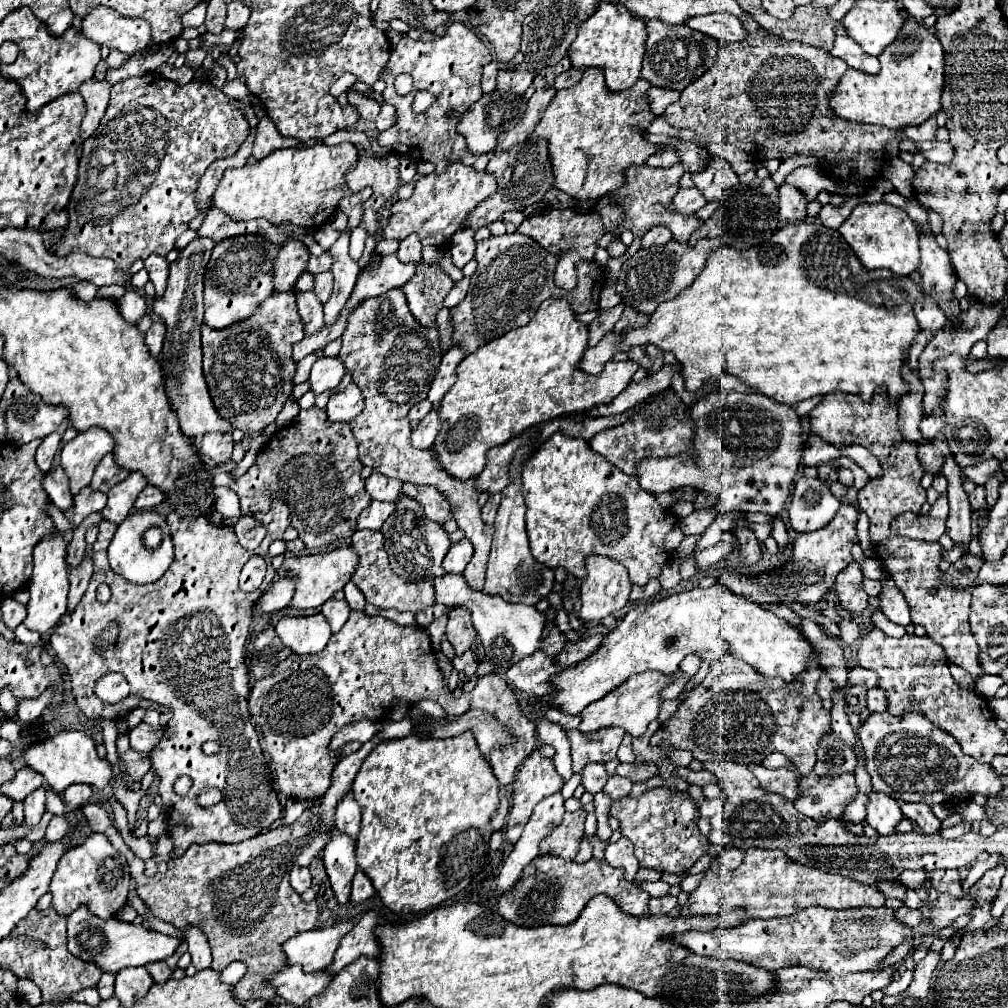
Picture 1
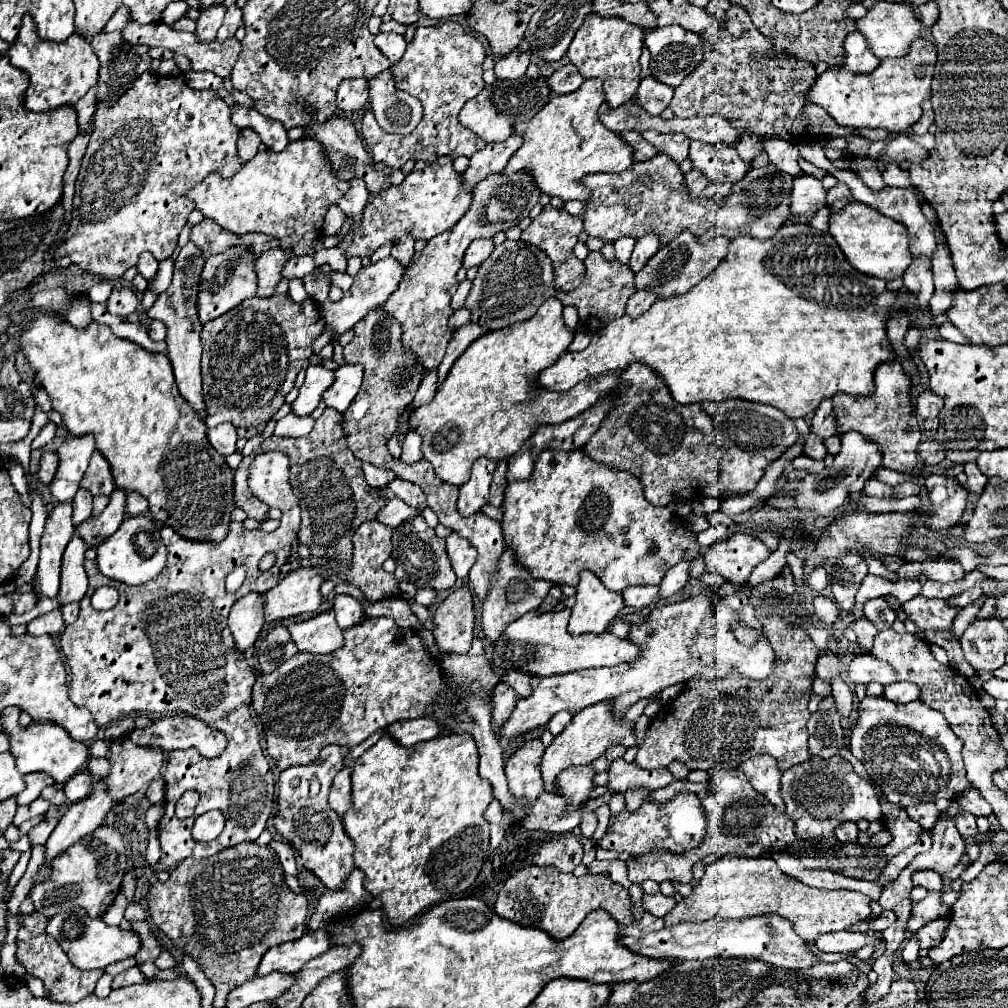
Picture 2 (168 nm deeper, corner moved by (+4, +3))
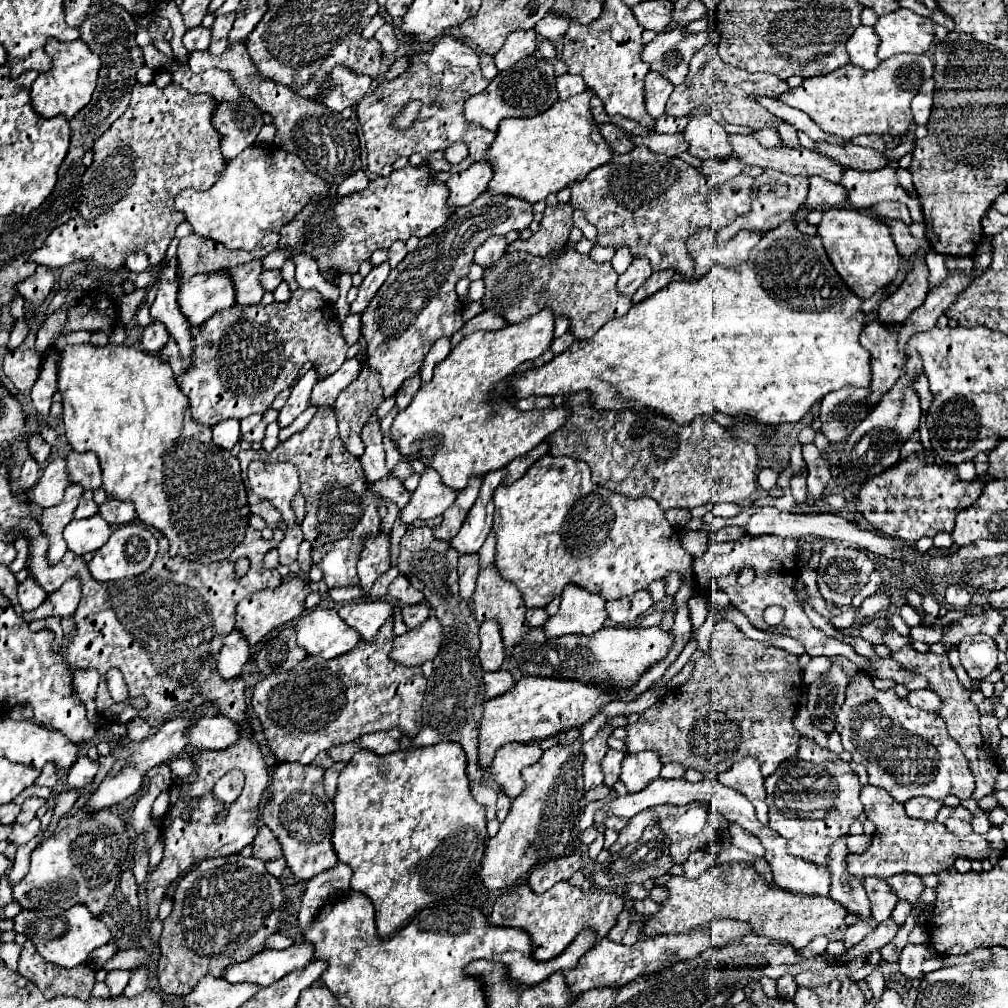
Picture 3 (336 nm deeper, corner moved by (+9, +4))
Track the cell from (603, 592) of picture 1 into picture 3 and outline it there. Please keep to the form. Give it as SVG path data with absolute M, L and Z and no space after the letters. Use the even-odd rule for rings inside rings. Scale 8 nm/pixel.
M565 586L561 594L561 606L555 616L545 624L545 636L557 638L565 634L593 634L603 628L607 620L605 600L599 594L589 594L579 586Z

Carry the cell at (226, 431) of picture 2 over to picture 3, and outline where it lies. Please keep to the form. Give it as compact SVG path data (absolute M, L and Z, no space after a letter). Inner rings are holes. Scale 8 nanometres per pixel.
M223 420L217 426L213 426L213 442L219 448L231 450L239 442L239 420Z

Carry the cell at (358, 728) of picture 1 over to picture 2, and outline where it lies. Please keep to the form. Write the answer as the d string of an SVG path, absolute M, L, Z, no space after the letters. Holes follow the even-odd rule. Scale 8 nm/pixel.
M326 745L322 751L320 751L320 759L318 763L314 765L306 765L306 767L290 767L286 771L280 773L280 783L278 783L278 811L276 811L276 817L274 817L274 827L276 831L286 837L288 841L292 841L294 849L300 853L300 859L304 863L306 869L310 869L328 889L338 889L338 887L344 887L346 883L346 875L354 869L354 861L352 861L352 841L350 837L346 835L344 827L342 827L342 821L340 817L330 809L328 805L328 793L330 793L330 787L332 787L332 779L334 775L348 767L346 759L348 759L348 753L350 753L350 747L338 747L338 745ZM318 779L320 783L320 791L316 795L310 795L310 783Z

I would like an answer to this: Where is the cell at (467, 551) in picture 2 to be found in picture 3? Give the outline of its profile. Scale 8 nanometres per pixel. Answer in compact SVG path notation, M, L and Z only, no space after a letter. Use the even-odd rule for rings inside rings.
M505 468L493 470L483 476L483 484L473 508L469 510L459 534L449 542L459 554L473 554L479 552L479 548L483 546L493 526L493 510L495 510L493 492L505 480L505 476L507 476Z

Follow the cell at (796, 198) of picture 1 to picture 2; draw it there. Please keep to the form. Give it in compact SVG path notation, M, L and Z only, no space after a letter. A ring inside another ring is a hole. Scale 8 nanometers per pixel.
M802 175L794 179L790 193L790 213L796 215L814 215L820 207L826 205L826 193L822 189L820 179L812 175Z

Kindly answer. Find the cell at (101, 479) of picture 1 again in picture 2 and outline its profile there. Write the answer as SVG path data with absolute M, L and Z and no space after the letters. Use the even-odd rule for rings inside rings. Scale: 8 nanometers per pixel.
M94 451L80 485L88 489L92 495L110 495L116 489L110 463L106 461L106 457L100 451Z

